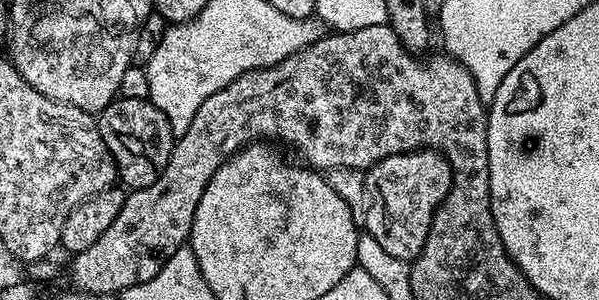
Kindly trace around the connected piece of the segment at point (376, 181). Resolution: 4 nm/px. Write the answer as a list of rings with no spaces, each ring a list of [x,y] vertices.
[[[427,149],[391,155],[367,168],[364,184],[368,190],[368,208],[362,213],[366,231],[391,256],[415,261],[426,245],[436,208],[452,184],[452,169],[447,159]]]

